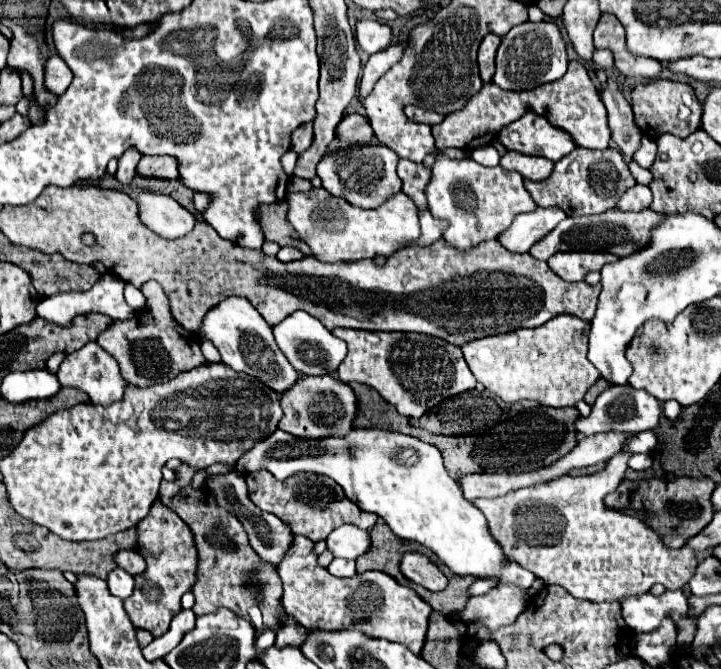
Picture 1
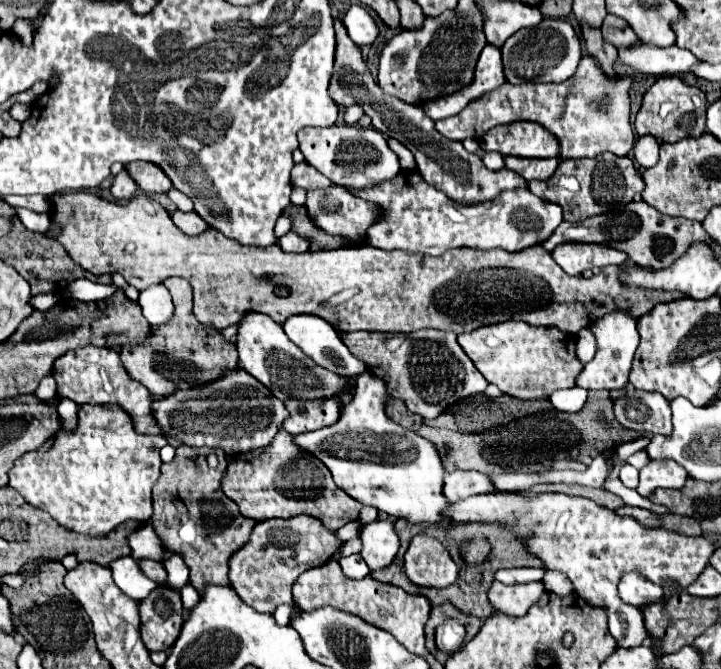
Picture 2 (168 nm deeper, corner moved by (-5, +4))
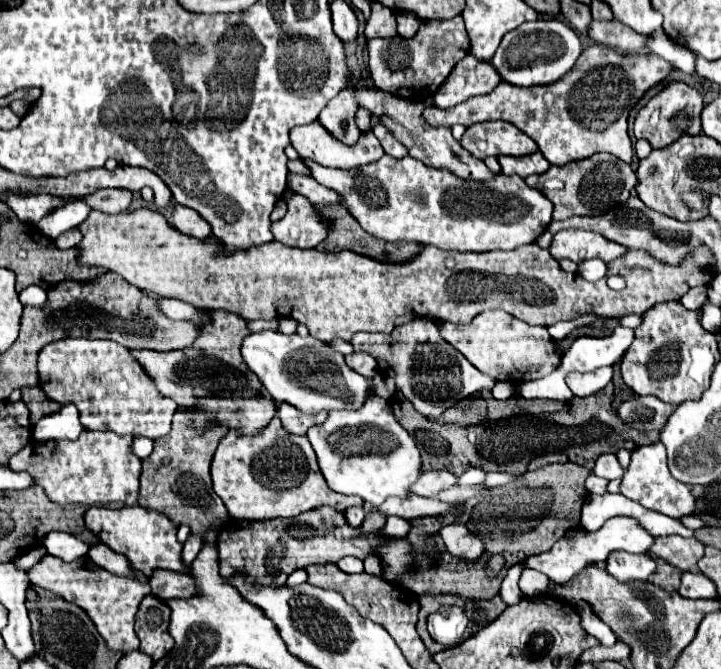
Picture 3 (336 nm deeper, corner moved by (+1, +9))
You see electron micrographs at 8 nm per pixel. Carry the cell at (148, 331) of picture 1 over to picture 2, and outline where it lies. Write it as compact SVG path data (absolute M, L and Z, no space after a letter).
M166 278L164 286L174 302L172 318L160 326L152 326L142 344L126 344L120 348L120 358L126 372L134 380L142 382L156 398L174 392L174 388L192 388L194 384L216 380L226 368L238 366L234 342L224 342L218 330L206 328L194 320L190 284L182 278Z

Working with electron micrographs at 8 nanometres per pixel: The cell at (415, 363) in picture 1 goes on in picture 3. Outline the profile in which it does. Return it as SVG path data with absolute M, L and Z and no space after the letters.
M414 319L406 325L400 325L390 335L356 333L350 343L354 345L354 351L364 351L372 355L380 367L380 373L390 375L396 381L398 391L402 391L402 395L408 397L408 401L416 407L416 411L426 417L440 417L458 401L496 385L496 379L478 371L460 351L440 339L438 325L426 319Z

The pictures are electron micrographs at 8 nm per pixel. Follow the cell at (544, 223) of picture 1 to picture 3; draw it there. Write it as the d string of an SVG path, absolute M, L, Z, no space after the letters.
M390 155L380 157L374 163L366 163L354 169L330 169L312 159L304 159L304 165L310 169L310 175L324 187L336 191L342 197L346 209L356 217L360 227L384 241L416 241L424 245L434 245L440 249L454 251L494 251L494 249L516 249L534 239L548 229L552 221L552 203L540 191L530 189L522 177L510 177L498 173L490 181L466 181L452 175L446 169L432 169L414 157L406 155L394 159Z

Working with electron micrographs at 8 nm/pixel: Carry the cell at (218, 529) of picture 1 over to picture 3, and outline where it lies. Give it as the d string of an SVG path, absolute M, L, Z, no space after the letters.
M178 407L172 419L172 431L166 437L156 439L152 455L142 461L138 503L154 511L164 511L174 523L204 527L204 529L192 529L192 533L206 535L206 543L216 543L218 531L212 531L210 523L214 523L216 519L228 521L228 511L222 499L212 489L210 461L220 439L226 433L228 427L218 421L214 425L204 427L204 431L198 431L194 427L194 413L184 407Z

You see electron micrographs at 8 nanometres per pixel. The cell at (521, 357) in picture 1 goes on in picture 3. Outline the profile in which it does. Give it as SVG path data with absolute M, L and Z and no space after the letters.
M482 311L468 325L442 323L440 335L476 369L498 381L522 383L540 379L560 365L560 355L554 351L554 339L548 335L546 327L526 327L520 319L514 319L504 311Z

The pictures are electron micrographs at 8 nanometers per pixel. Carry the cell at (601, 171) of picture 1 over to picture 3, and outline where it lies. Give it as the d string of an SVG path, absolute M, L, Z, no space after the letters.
M596 153L588 159L568 163L564 167L550 167L542 175L530 175L526 177L528 187L538 189L552 203L554 203L554 221L562 221L574 215L588 215L596 217L602 215L614 207L620 207L622 203L628 201L632 187L638 183L636 173L632 171L630 165L624 161L608 155L608 153Z

